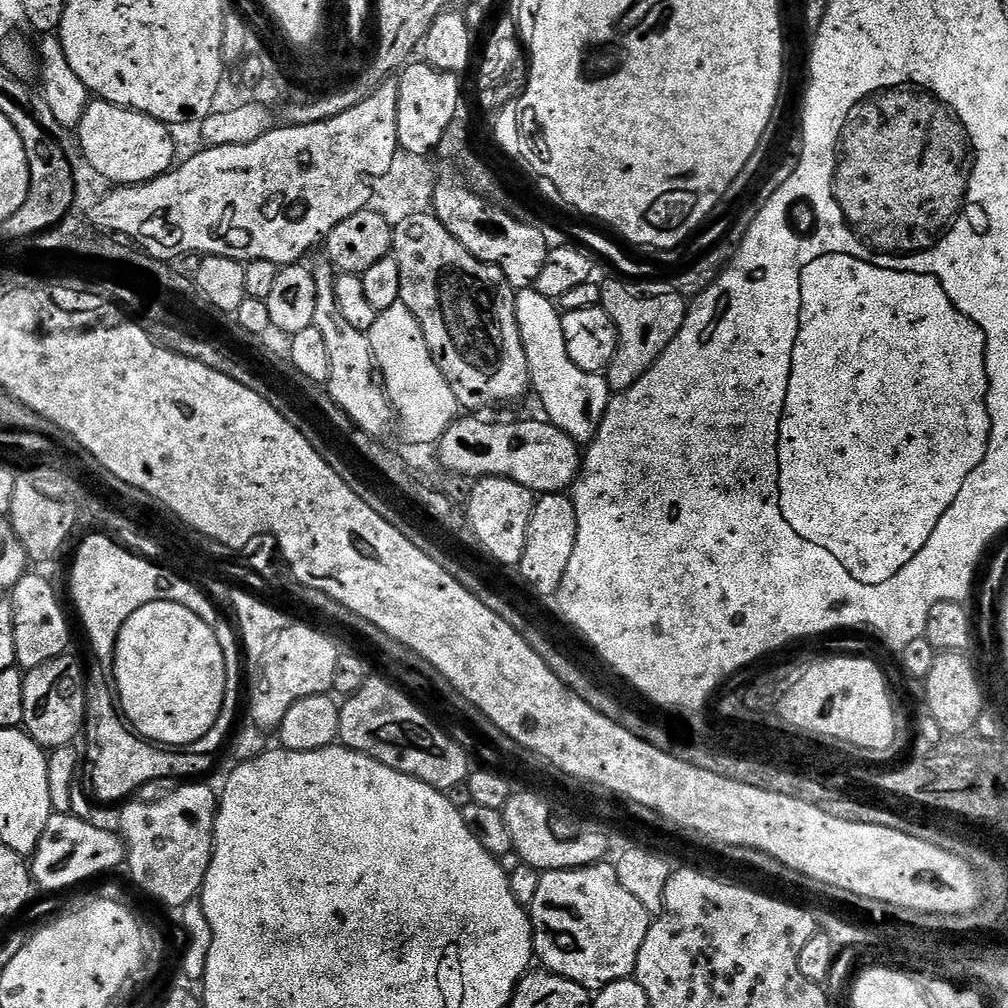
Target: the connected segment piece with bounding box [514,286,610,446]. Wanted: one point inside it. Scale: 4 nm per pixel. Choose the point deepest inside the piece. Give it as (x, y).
(575, 401)

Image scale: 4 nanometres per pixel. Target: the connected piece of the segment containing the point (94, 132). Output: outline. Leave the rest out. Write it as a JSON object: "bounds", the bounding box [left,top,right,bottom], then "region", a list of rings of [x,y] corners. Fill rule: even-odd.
{"bounds":[78,99,178,186],"region":[[[98,99],[89,103],[78,129],[85,162],[112,186],[145,184],[172,171],[178,160],[172,132],[160,120]]]}

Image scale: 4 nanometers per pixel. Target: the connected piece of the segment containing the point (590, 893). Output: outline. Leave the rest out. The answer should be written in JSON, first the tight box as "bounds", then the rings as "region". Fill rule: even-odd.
{"bounds":[530,862,650,990],"region":[[[608,862],[592,864],[588,868],[571,868],[570,870],[562,870],[561,872],[543,873],[538,882],[538,894],[534,894],[534,902],[530,905],[530,919],[532,921],[534,952],[538,957],[539,963],[541,960],[544,963],[541,965],[547,971],[558,974],[570,982],[578,982],[583,988],[589,990],[605,988],[608,984],[629,979],[635,973],[636,963],[638,962],[638,950],[642,950],[642,942],[646,942],[646,934],[648,933],[650,923],[650,917],[646,909],[642,906],[642,902],[638,902],[638,898],[634,898],[634,894],[629,894],[622,887],[622,882],[618,882],[618,874],[616,873],[615,867]]]}

